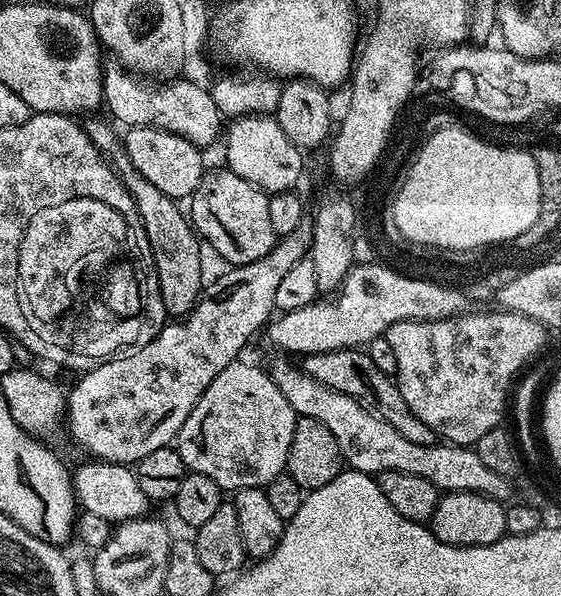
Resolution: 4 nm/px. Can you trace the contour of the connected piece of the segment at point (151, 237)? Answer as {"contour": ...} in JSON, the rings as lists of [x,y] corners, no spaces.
{"contour":[[[93,117],[90,123],[84,124],[91,141],[101,150],[102,155],[109,160],[114,171],[121,177],[121,183],[129,190],[129,195],[135,201],[137,212],[141,218],[143,229],[147,233],[147,241],[151,249],[151,257],[155,265],[155,273],[159,281],[159,293],[166,312],[173,317],[184,317],[201,299],[203,278],[201,279],[201,247],[202,240],[193,229],[193,224],[187,218],[182,204],[176,199],[167,197],[167,193],[159,193],[135,165],[127,157],[119,135],[116,135],[103,120]]]}

